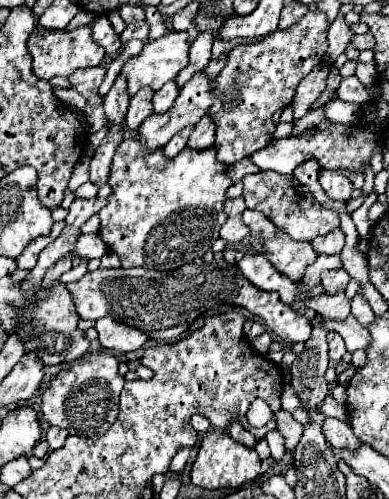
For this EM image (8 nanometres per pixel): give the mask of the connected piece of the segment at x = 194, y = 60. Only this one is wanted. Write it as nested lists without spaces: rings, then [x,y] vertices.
[[[201,32],[201,36],[189,48],[189,66],[185,66],[175,78],[177,86],[183,86],[195,72],[199,72],[203,66],[209,64],[211,46],[213,46],[213,34],[211,32]]]

